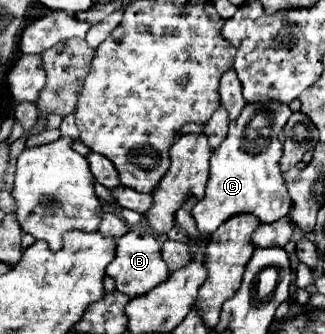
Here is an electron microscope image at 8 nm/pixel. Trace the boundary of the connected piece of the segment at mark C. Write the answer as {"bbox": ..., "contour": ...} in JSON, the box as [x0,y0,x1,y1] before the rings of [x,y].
{"bbox":[191,103,291,235],"contour":[[[269,103],[269,107],[247,105],[241,115],[229,123],[229,135],[211,155],[211,171],[205,197],[191,209],[199,233],[211,235],[221,223],[241,213],[255,215],[259,223],[273,223],[289,213],[291,199],[285,191],[279,169],[283,145],[277,139],[289,117],[291,109],[281,107],[281,103]]]}

